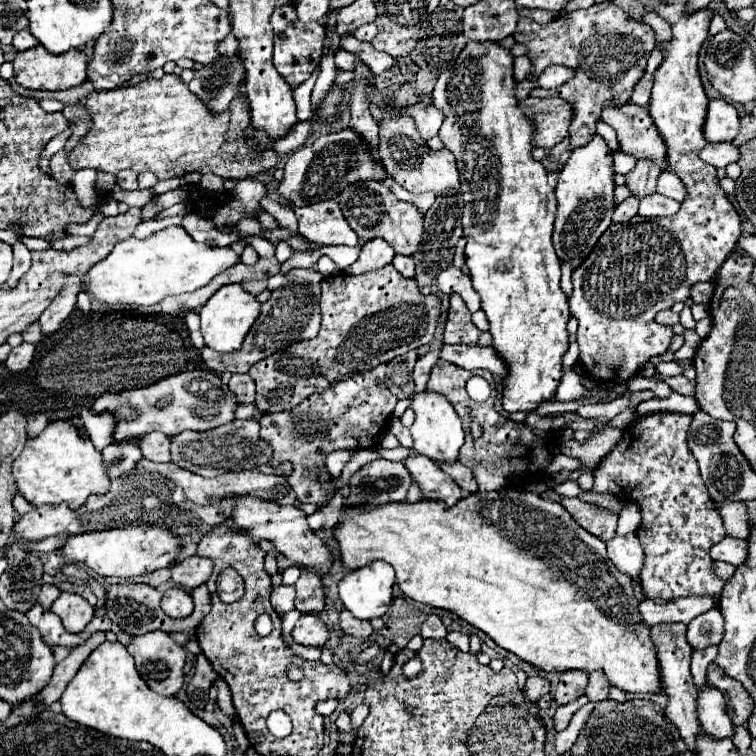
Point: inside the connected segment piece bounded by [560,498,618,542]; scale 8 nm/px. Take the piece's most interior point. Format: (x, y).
(602, 523)

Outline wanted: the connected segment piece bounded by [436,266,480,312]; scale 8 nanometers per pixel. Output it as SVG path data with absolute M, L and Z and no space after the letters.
M450 266L446 268L438 280L436 280L436 286L440 292L444 294L460 294L462 300L466 302L466 306L470 308L470 312L476 312L480 310L480 296L478 292L472 288L472 282L470 282L470 276L466 276L460 268L456 266Z

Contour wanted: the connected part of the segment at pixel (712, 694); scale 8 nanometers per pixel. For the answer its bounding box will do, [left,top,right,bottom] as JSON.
[698,684,734,740]

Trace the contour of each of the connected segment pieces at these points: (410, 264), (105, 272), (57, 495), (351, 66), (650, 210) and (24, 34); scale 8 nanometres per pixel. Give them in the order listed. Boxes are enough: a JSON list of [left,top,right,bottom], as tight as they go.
[[392,256,414,278],[86,226,240,308],[12,420,110,510],[334,50,358,72],[640,194,680,218],[12,30,38,50]]

